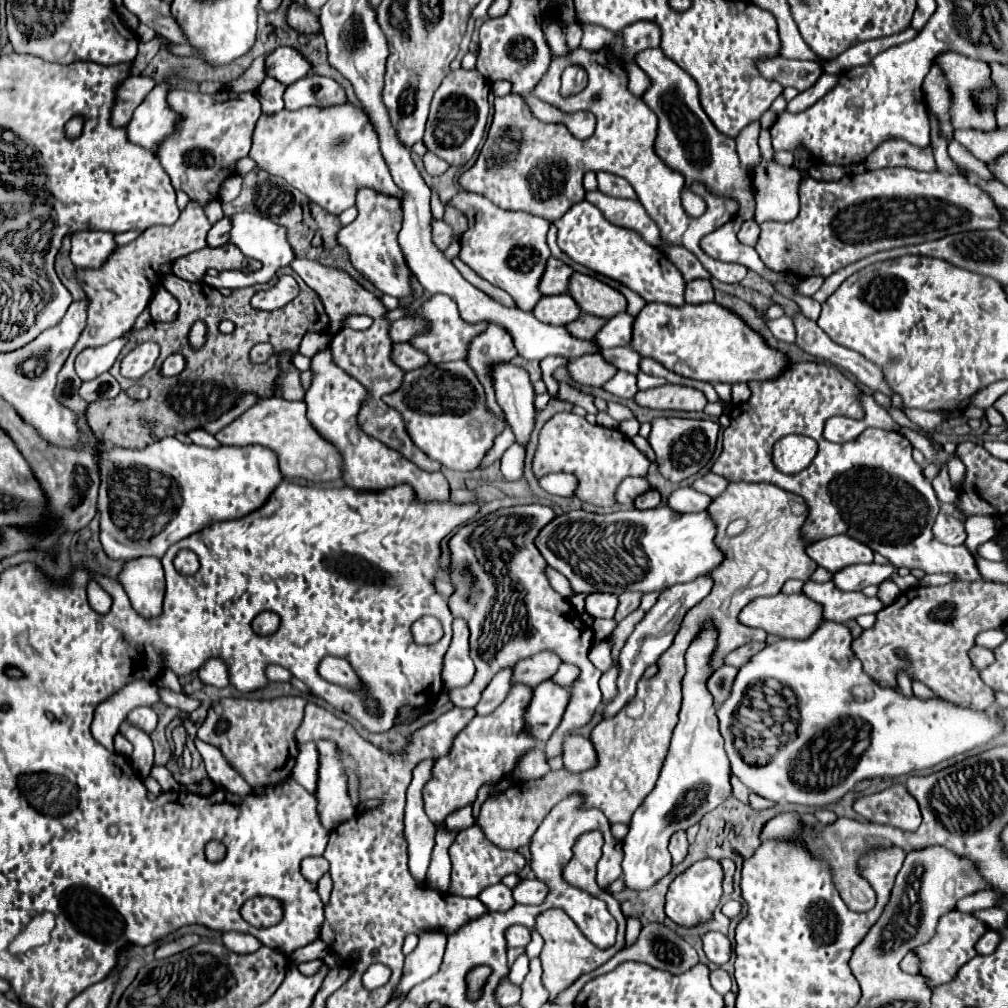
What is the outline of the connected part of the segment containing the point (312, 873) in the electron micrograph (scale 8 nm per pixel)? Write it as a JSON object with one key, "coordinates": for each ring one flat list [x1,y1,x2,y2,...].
{"coordinates":[[310,856,302,860,302,874,310,882,318,882,328,870,330,870,330,864,322,856]]}

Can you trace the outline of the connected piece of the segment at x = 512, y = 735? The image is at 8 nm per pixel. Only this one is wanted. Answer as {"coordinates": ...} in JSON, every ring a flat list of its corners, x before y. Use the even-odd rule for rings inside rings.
{"coordinates":[[516,684,514,690,510,690,510,698,506,698,506,702,498,706,498,710,488,716,476,716,474,722,470,722,470,726,466,726,466,730,462,730,454,738,450,754,436,760,432,780,422,790,424,812,434,824,444,822,450,812,474,802,480,786,496,784,502,778,510,776,518,760,526,752,538,748,538,740,528,732,528,726,524,722,532,692,534,688]]}

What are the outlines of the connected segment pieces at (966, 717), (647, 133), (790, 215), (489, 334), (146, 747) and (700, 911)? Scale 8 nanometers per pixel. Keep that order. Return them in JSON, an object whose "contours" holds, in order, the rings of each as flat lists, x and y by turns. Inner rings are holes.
{"contours":[[[822,622,818,630,806,640,778,640,768,644,762,652,758,652,746,666,740,668,728,698,718,706,716,716,720,720,720,734,724,738,724,750,732,764,732,774,754,794,772,800,772,802,792,802,804,806,826,806,838,802,846,792,855,787,855,792,866,790,874,778,894,780,904,774,912,774,916,770,932,768,944,760,950,760,956,754,968,752,976,746,984,746,996,736,1004,732,1004,722,988,712,962,708,944,698,928,698,922,700,918,696,904,696,900,688,882,686,874,682,864,670,860,660,850,650,852,636,844,624],[762,678,780,680,782,686,790,686,798,698,800,724,798,734,782,746,778,752,778,762,770,756,742,756,742,752,734,744,732,722,734,722,734,706,742,702,742,694,750,682,758,682]],[[576,48,566,58,552,58,550,70,546,78,542,78,542,82,536,86,534,94,540,100,552,106,558,106,564,112,576,112,576,110,592,112,596,116,594,136,580,142,564,126,542,124,538,118,534,118,534,114,526,106,526,102,522,102,522,98,512,94,504,98,496,98,494,120,488,134,488,142,484,144,476,164,464,174,460,174,458,178,464,190,482,194,504,210,526,210,530,214,536,214,554,222,562,218,574,204,584,200,586,192,582,186,582,178,586,172,610,172,626,178,632,184,642,206,660,228,662,242,690,250,702,262,702,266,710,272,710,276,718,278,720,282,734,284,746,276,744,266,714,260,700,248,700,238,720,228,728,220,732,220,738,214,738,204,730,198,728,200,714,198,702,184,696,182,690,186,690,190,706,202,706,212,698,218,692,218,686,214,680,202,680,196,684,190,682,174,674,174,674,170,670,170,654,154,656,114,648,108,647,104,639,103,639,99,630,93,626,86,626,72,618,64,618,58,610,54,610,50,588,52,588,50],[570,64,578,64,588,72,588,86,576,96,562,98,558,92,560,76,564,68],[594,96,600,96,600,98,594,100],[502,136,508,136,510,140,518,142,518,152,512,156,512,160,494,158,492,142]],[[762,130,760,132,760,156,762,160,750,170,750,180,752,186,758,186,754,190,754,200,756,200,756,210,754,210,754,220,758,224,766,222,766,220,778,220,778,222,786,222,786,220,794,220,798,216,798,184,800,184,800,170,796,170,794,166,782,166,778,162,774,162,774,148,770,142,770,132]],[[488,324,488,328,478,338,474,338,474,342,470,342,470,354,466,360,470,362,470,366,474,366,474,372,478,374,478,380,486,390,492,414,504,416,502,408,496,404,494,390,490,386,490,376,486,376,486,370,490,370,490,362,510,362,516,354,518,352,510,332,506,332,498,324]],[[122,722,120,732,132,742,132,746,134,746,134,752,130,756,132,768,144,780,146,776,150,776,150,770,154,766,154,748,152,748,152,742,150,742,148,734,144,734,142,730,136,730,136,726,132,726,128,722]],[[706,858,706,860,692,864,686,872,676,876,674,882,670,884,668,894,666,894,666,916,682,928,690,928,690,926,708,922,714,914,714,908,720,904,722,880,724,880,724,872,718,860]]]}

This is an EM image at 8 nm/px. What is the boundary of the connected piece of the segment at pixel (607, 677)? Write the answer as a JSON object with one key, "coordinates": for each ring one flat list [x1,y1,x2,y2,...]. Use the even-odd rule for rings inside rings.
{"coordinates":[[612,666,612,670,608,670,606,674,602,674,600,688,602,688,602,694,604,694,604,698,610,698,610,694,614,692,614,688,616,688,616,678,618,678,616,666]]}

